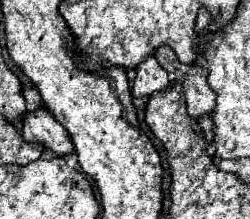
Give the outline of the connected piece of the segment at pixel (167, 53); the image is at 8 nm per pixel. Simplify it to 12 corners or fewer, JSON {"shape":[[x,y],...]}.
{"shape":[[172,47],[156,59],[182,83],[188,113],[198,119],[214,109],[206,69],[180,63]]}

